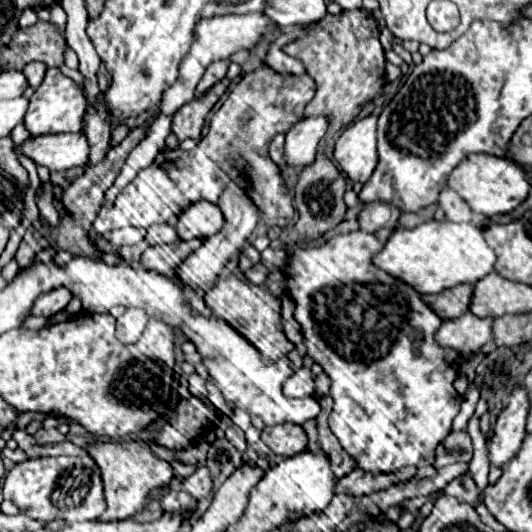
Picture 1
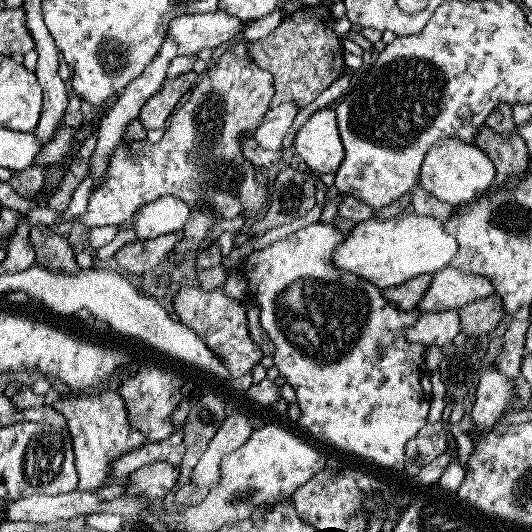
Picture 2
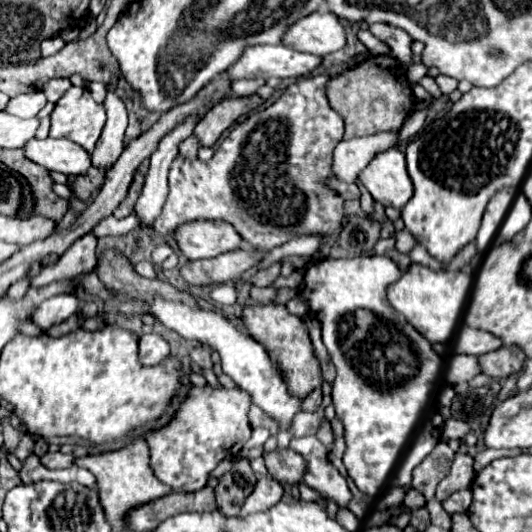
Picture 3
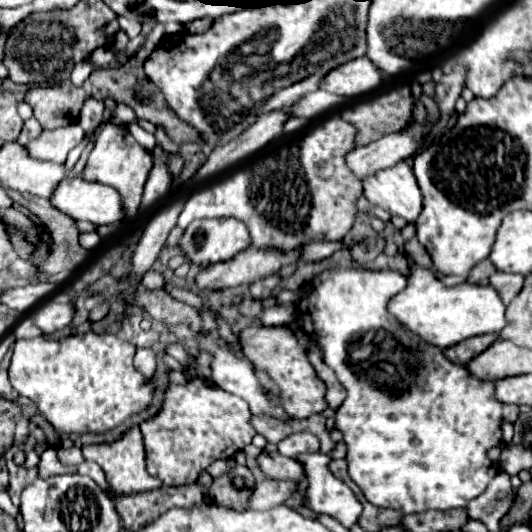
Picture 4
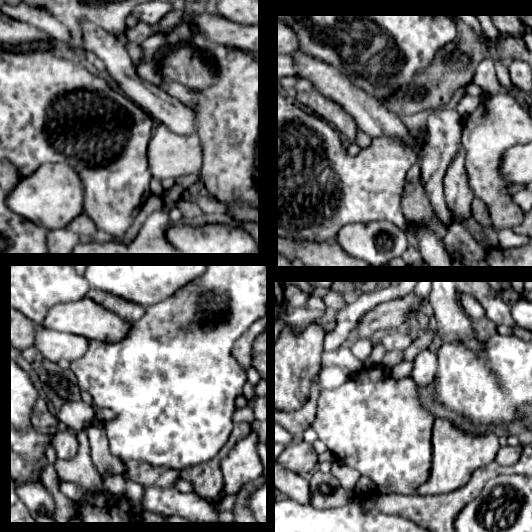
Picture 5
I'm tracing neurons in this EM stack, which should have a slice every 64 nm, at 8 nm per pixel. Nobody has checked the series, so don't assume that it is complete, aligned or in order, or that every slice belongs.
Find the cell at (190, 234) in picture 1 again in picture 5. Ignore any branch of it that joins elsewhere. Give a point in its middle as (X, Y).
(378, 243)

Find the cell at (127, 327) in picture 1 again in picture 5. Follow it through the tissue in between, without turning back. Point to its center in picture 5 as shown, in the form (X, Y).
(424, 364)

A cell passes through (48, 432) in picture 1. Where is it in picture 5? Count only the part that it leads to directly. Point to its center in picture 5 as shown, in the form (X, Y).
(507, 456)

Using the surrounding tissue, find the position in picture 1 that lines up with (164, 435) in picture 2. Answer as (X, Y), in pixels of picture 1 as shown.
(187, 470)

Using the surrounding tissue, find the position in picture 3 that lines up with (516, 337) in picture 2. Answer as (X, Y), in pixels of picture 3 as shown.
(530, 386)

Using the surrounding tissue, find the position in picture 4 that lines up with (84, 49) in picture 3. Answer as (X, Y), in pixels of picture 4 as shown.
(121, 76)

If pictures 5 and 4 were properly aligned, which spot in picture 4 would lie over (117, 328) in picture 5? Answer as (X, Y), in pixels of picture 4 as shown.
(469, 370)

